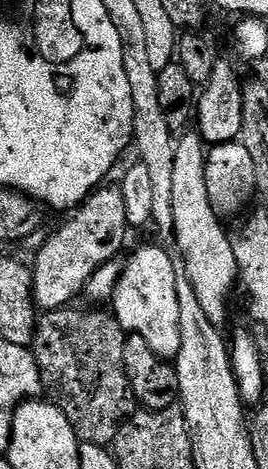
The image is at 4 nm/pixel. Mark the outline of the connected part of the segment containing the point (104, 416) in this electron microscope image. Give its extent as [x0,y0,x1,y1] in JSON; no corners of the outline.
[32,309,135,446]

